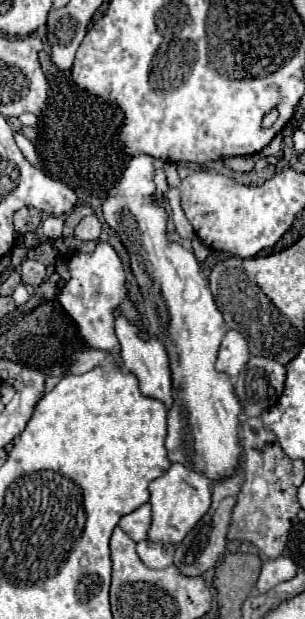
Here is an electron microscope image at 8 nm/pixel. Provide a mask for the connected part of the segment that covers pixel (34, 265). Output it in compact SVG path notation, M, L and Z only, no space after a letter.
M27 258L21 263L20 274L21 280L25 284L39 286L45 280L45 276L47 276L47 268L41 262L37 262L33 258Z

